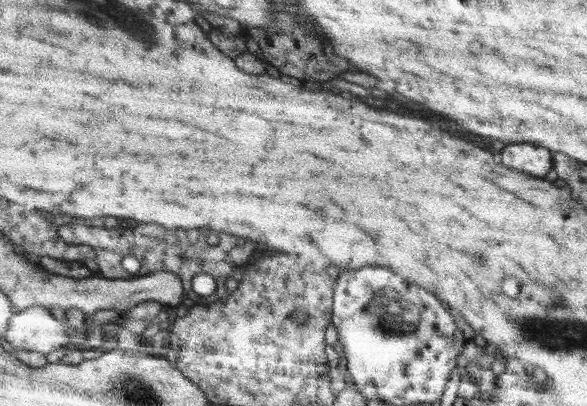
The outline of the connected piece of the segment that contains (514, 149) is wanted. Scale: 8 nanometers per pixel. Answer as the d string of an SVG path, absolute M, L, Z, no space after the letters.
M510 144L500 152L504 166L528 172L532 176L544 176L552 170L552 154L548 148L536 144Z

